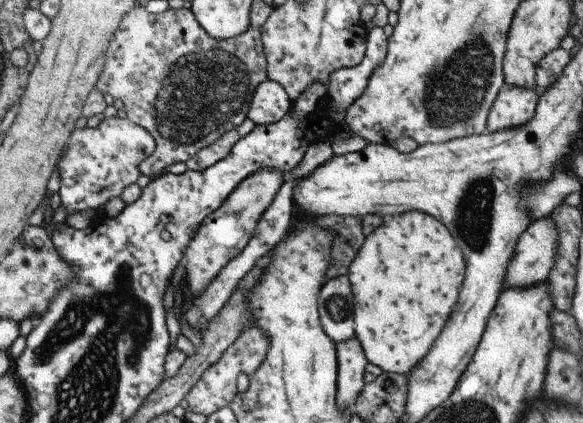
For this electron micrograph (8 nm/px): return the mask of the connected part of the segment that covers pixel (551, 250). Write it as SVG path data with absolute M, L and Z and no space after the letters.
M550 214L540 218L540 220L532 221L530 226L520 234L520 238L514 246L514 252L512 252L508 266L506 266L502 289L516 288L516 290L522 290L522 288L528 288L532 284L546 281L548 274L550 274L550 268L554 264L556 248L558 248L558 232L556 232L554 222L550 220Z

